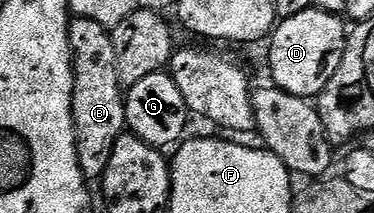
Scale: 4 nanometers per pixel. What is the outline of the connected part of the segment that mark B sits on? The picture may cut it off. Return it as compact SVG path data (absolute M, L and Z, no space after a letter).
M73 16L68 22L68 46L72 52L72 122L78 163L85 178L99 179L106 171L114 143L126 129L125 94L116 71L116 52L109 26L89 17Z

